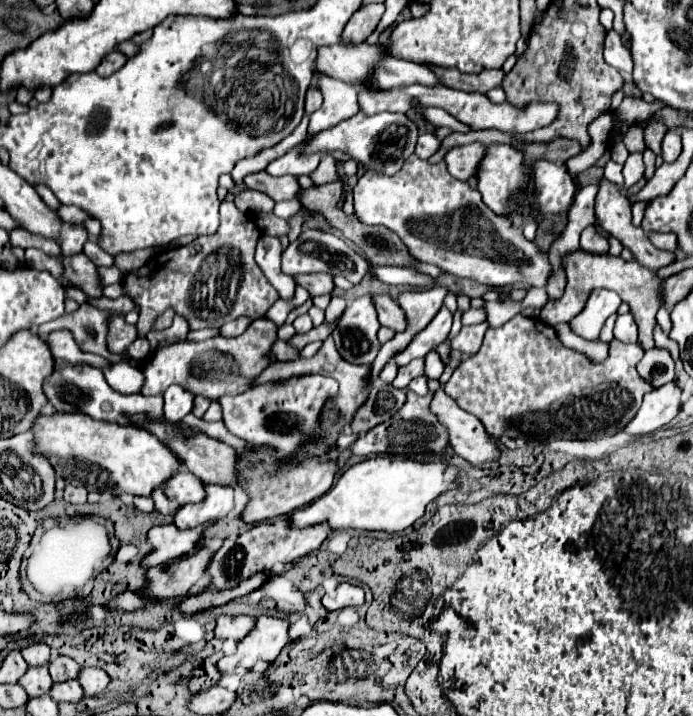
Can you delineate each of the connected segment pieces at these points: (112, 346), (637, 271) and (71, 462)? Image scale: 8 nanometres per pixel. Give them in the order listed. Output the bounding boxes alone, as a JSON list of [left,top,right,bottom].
[[108,317,136,353],[540,251,664,349],[34,413,178,497]]

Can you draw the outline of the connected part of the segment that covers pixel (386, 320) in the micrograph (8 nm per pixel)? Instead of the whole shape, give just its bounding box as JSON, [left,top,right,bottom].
[372,295,406,331]

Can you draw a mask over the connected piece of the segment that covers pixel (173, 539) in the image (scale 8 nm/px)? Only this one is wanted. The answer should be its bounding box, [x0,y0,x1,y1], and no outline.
[142,523,204,567]

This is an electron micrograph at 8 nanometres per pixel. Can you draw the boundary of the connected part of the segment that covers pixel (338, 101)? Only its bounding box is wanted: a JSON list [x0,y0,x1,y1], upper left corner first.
[308,75,358,135]

